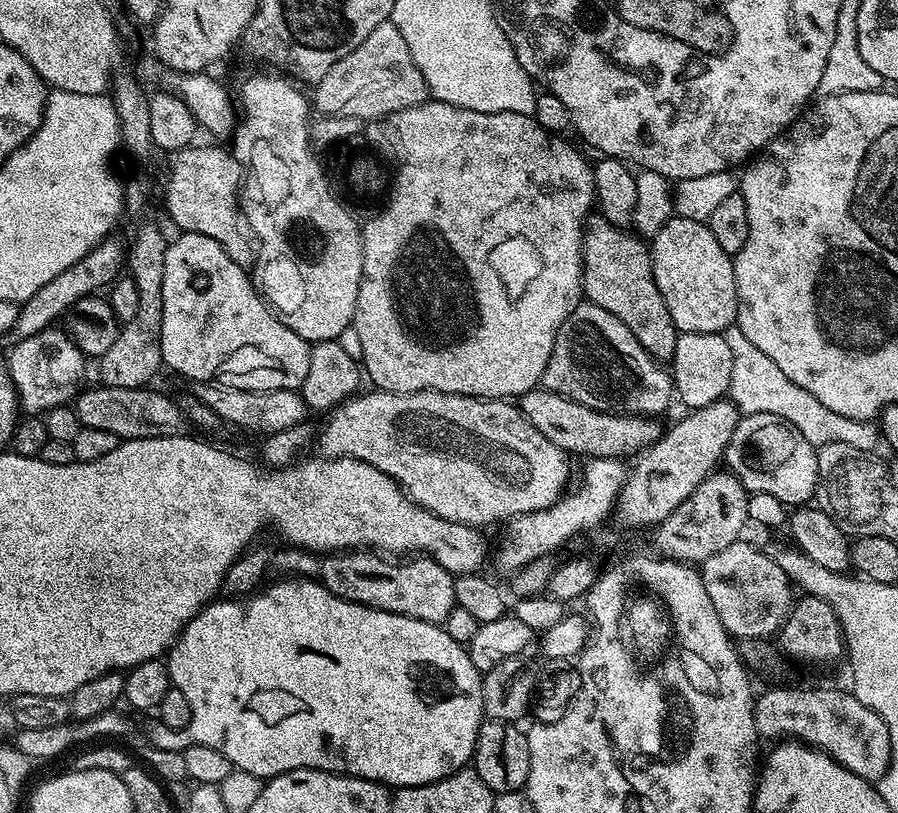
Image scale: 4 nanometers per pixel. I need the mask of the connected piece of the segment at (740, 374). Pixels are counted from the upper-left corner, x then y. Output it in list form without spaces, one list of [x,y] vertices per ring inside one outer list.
[[[738,327],[724,329],[722,333],[724,340],[730,346],[730,354],[734,358],[734,366],[730,366],[730,386],[728,396],[737,410],[744,416],[750,414],[774,414],[780,420],[785,420],[806,442],[810,442],[813,448],[818,449],[823,444],[830,442],[846,442],[846,446],[854,446],[854,450],[862,450],[869,454],[875,453],[876,436],[878,440],[878,428],[871,420],[855,420],[854,418],[842,418],[842,414],[834,414],[814,394],[809,394],[807,390],[802,390],[802,386],[797,386],[795,382],[790,382],[786,374],[782,374],[782,369],[742,330]]]

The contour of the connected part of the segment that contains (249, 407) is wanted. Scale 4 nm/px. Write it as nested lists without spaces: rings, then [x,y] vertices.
[[[200,382],[194,395],[214,412],[225,425],[233,424],[244,432],[257,432],[260,438],[276,434],[309,419],[310,409],[303,396],[295,388],[290,390],[242,390],[225,384]]]

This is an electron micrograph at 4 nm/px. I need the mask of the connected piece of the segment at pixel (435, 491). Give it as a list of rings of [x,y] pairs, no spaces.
[[[371,391],[366,393],[365,396],[357,394],[345,400],[343,404],[339,405],[327,417],[329,420],[325,422],[324,429],[321,427],[318,432],[318,445],[320,444],[321,450],[324,451],[321,453],[328,458],[333,456],[354,458],[355,460],[366,462],[378,470],[382,470],[382,474],[386,474],[392,481],[398,484],[400,489],[419,508],[424,508],[427,512],[434,513],[438,518],[449,520],[455,524],[468,524],[472,528],[483,529],[485,527],[484,524],[492,524],[495,520],[507,522],[513,516],[525,516],[531,512],[546,510],[547,507],[558,502],[569,487],[569,453],[563,452],[558,446],[554,446],[554,442],[550,442],[550,438],[538,434],[538,430],[534,430],[534,426],[530,426],[530,422],[520,412],[519,407],[515,403],[508,400],[479,400],[477,396],[459,396],[458,394],[446,394],[445,392]]]

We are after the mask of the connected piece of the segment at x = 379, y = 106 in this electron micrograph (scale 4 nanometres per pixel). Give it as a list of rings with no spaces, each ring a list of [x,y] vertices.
[[[391,22],[374,26],[374,30],[370,30],[370,34],[366,34],[366,38],[362,38],[362,42],[354,46],[350,54],[346,54],[346,58],[334,62],[334,66],[330,66],[330,70],[320,80],[320,83],[315,85],[314,92],[316,92],[314,108],[315,111],[317,108],[317,113],[325,116],[353,116],[361,122],[376,120],[379,116],[381,118],[393,116],[394,113],[404,108],[413,108],[425,103],[430,96],[428,84],[422,78],[410,54],[410,46],[406,46],[406,40],[402,38],[398,26],[394,26]]]

